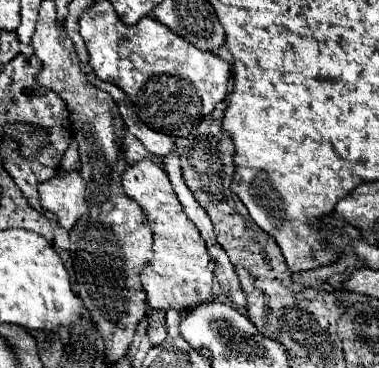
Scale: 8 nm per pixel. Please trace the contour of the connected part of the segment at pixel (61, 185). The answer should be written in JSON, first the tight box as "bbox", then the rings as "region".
{"bbox":[39,173,87,231],"region":[[[79,173],[69,177],[53,177],[39,185],[39,203],[45,211],[57,217],[57,227],[71,231],[73,225],[87,213],[85,183]]]}

